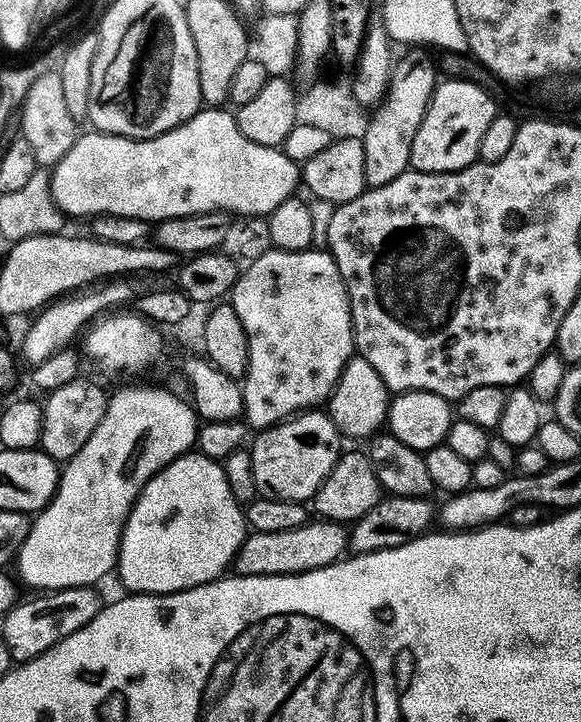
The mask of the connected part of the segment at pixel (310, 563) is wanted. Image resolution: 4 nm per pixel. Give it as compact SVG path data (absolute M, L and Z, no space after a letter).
M309 519L294 530L277 530L275 534L249 531L234 561L238 576L293 576L335 564L349 551L349 529L341 521Z

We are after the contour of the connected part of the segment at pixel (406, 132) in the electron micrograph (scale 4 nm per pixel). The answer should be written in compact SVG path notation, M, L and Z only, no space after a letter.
M419 51L409 52L412 53L405 60L395 61L388 92L375 111L367 117L363 141L366 154L366 185L369 188L386 186L386 182L394 182L394 178L409 171L414 134L418 134L418 126L422 126L422 118L428 109L432 91L438 83L438 72L433 61L423 60L416 53Z

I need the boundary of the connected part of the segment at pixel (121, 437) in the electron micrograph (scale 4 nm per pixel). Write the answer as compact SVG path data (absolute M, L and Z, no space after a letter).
M136 386L117 387L120 389L109 395L106 414L102 414L98 430L90 434L86 446L82 446L74 458L66 461L56 481L52 500L35 513L30 534L26 534L26 542L22 542L14 561L15 575L21 585L36 588L32 590L99 585L99 580L115 569L116 556L120 553L120 535L137 494L167 464L193 451L198 417L191 403L183 395L175 396L164 388L132 387Z

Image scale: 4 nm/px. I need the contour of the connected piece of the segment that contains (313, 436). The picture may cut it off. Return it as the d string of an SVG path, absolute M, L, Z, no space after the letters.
M305 410L289 416L273 428L263 429L257 436L260 437L250 444L256 491L273 500L311 501L336 465L336 457L341 451L342 434L324 410Z

